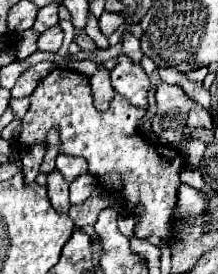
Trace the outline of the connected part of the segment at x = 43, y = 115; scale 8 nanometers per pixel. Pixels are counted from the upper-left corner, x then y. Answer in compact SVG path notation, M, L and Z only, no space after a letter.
M57 68L47 74L31 94L31 108L23 118L23 128L17 138L19 146L33 146L45 142L47 132L57 126L61 132L61 152L67 156L85 156L89 172L101 180L109 172L121 174L121 198L129 210L145 206L143 220L137 224L135 234L147 238L151 234L167 238L171 234L171 216L177 202L177 186L181 184L179 172L183 168L183 154L169 148L153 148L137 132L145 108L129 104L123 96L115 96L107 114L99 114L93 106L91 84L85 74L69 68Z

